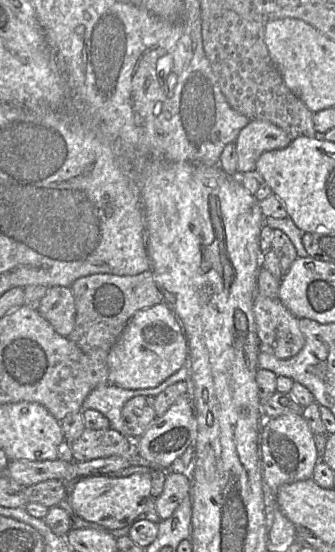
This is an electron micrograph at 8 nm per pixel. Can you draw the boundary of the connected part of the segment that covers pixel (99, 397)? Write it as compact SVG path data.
M185 365L153 388L125 389L111 383L100 385L94 388L85 398L82 409L92 409L101 412L109 420L111 429L129 437L121 415L124 404L135 396L155 397L168 386L179 381L185 381L188 377L189 367Z

